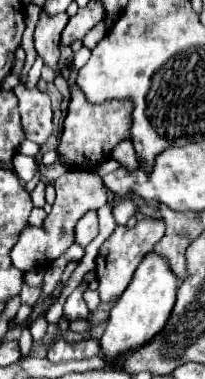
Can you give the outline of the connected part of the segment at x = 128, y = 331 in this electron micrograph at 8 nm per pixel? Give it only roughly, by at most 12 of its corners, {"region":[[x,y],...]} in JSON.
{"region":[[156,251],[114,303],[104,355],[114,359],[160,333],[178,277]]}

